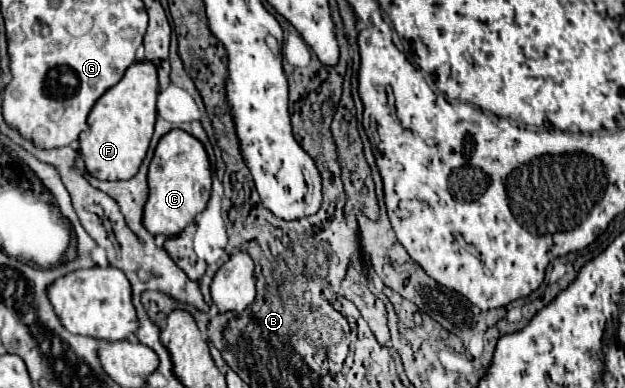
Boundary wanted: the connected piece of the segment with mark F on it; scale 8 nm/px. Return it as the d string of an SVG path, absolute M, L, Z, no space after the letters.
M134 63L122 81L108 89L92 107L88 127L80 133L80 155L86 171L96 179L118 181L136 175L154 133L158 75L152 63Z

